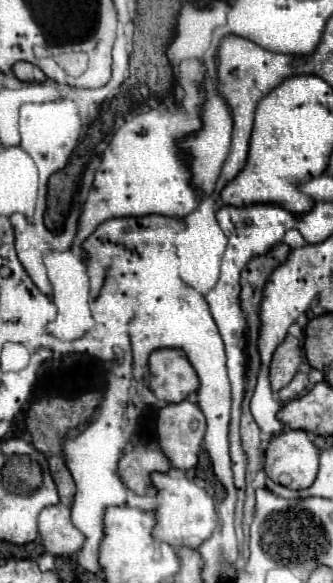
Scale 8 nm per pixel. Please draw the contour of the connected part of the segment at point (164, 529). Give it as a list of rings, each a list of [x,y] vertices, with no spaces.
[[[156,472],[152,476],[152,484],[158,490],[158,508],[156,508],[156,528],[154,528],[154,538],[158,542],[166,542],[174,548],[198,548],[204,540],[208,540],[218,524],[218,512],[214,498],[204,490],[198,488],[192,480],[188,480],[182,474],[160,474]]]

